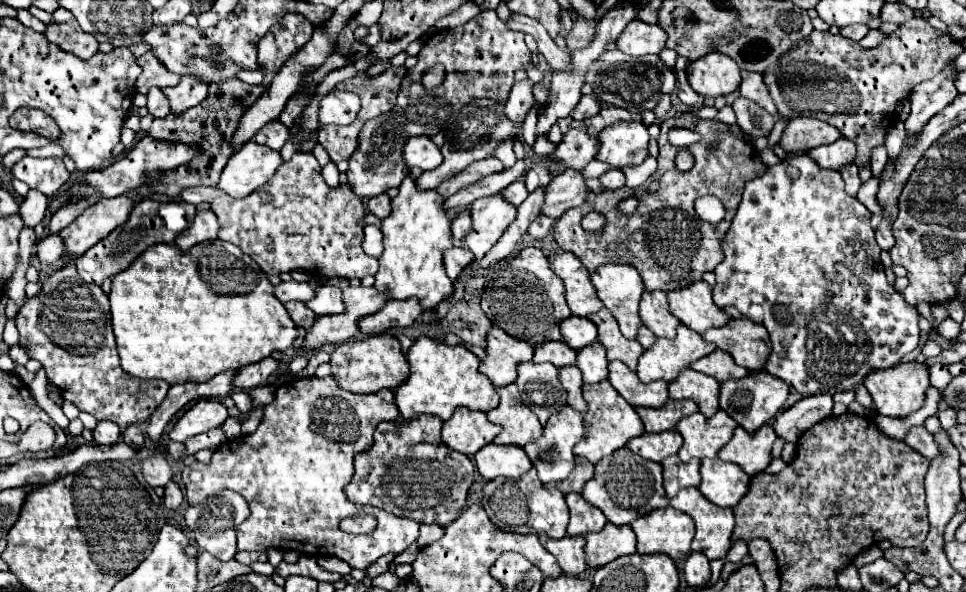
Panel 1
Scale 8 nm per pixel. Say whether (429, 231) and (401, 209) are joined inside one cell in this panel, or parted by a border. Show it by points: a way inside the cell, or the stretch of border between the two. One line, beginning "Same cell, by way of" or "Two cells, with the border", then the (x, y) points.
Same cell, by way of (420, 231), (407, 218)

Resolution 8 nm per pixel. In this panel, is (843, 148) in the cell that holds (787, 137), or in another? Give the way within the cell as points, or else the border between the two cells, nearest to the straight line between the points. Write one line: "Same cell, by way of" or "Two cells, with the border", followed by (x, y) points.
Two cells, with the border (808, 153), (810, 150), (816, 149), (818, 146), (833, 144), (834, 142), (836, 142), (836, 140), (838, 140), (838, 138), (841, 137)

